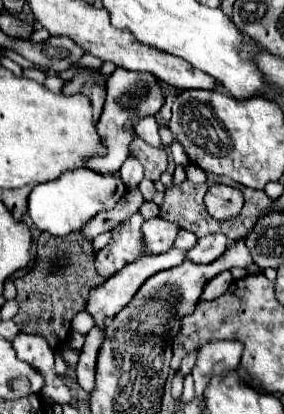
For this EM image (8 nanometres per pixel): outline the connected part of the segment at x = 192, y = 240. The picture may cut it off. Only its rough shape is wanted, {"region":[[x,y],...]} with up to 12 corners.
{"region":[[180,230],[176,248],[190,250],[196,244],[196,236],[188,230]]}

